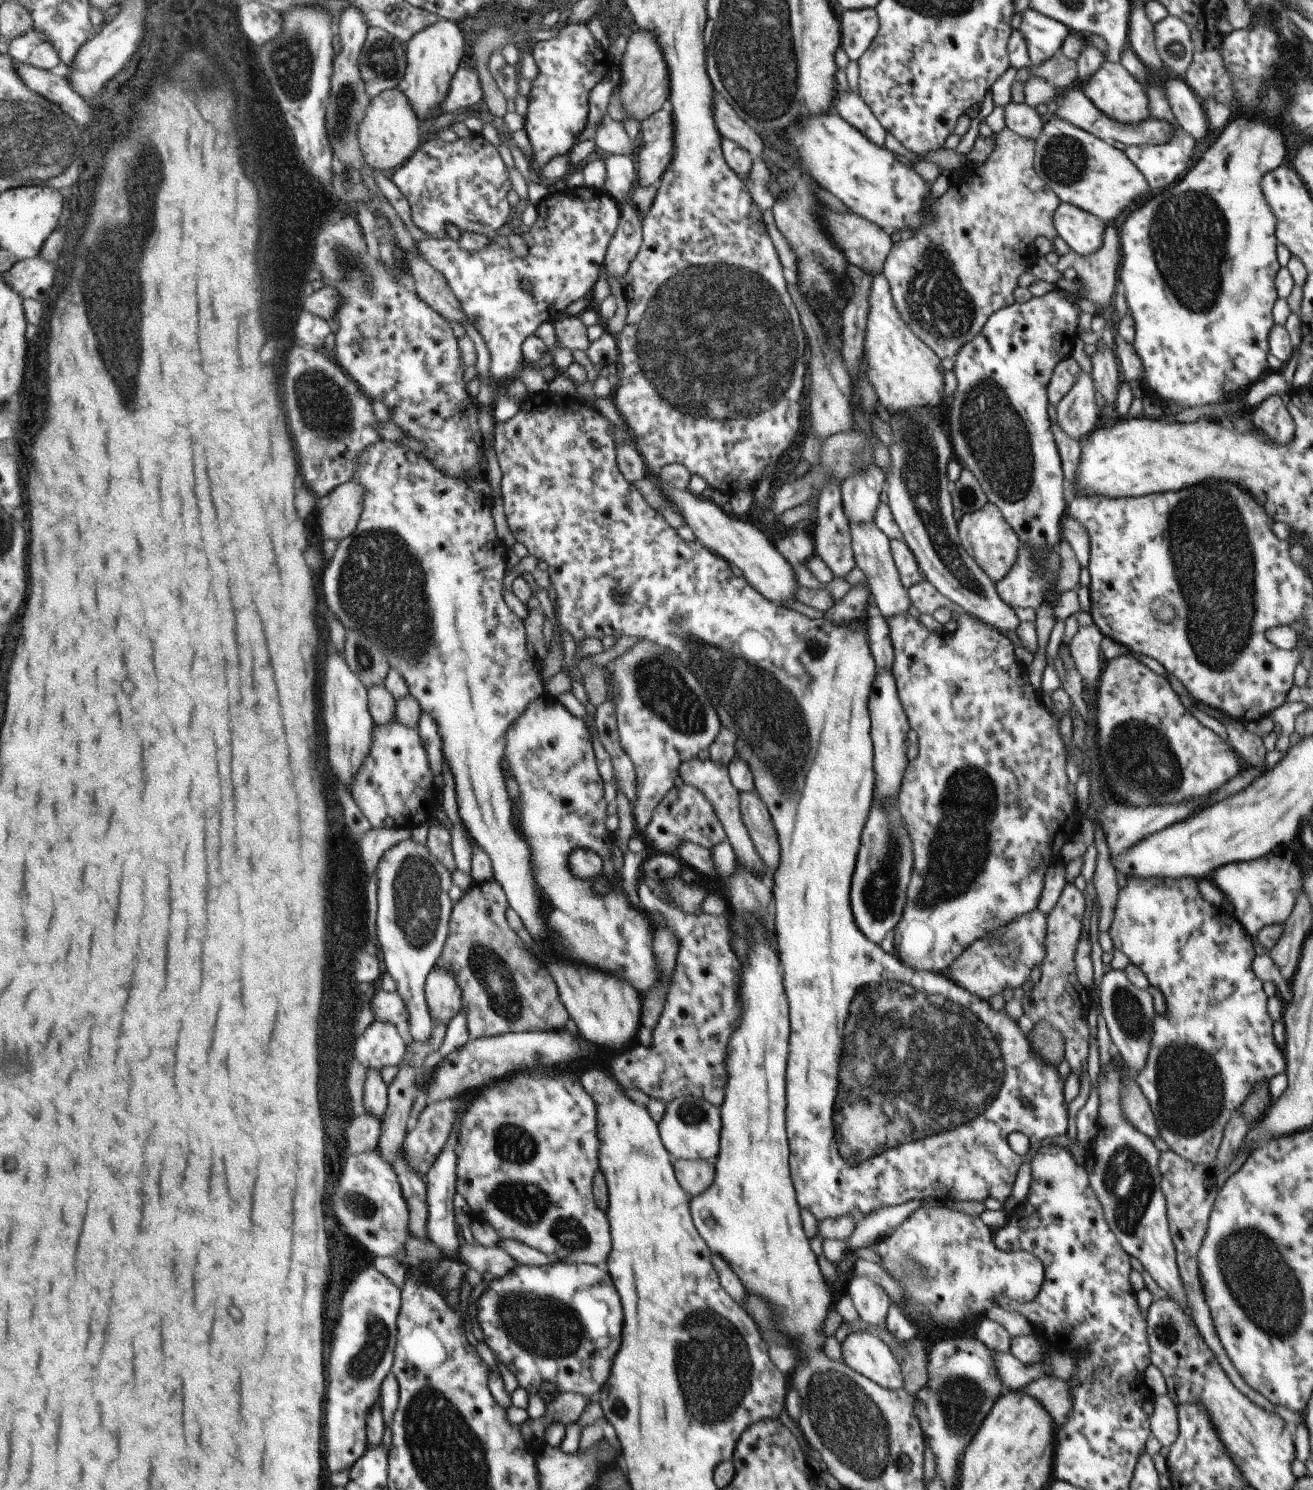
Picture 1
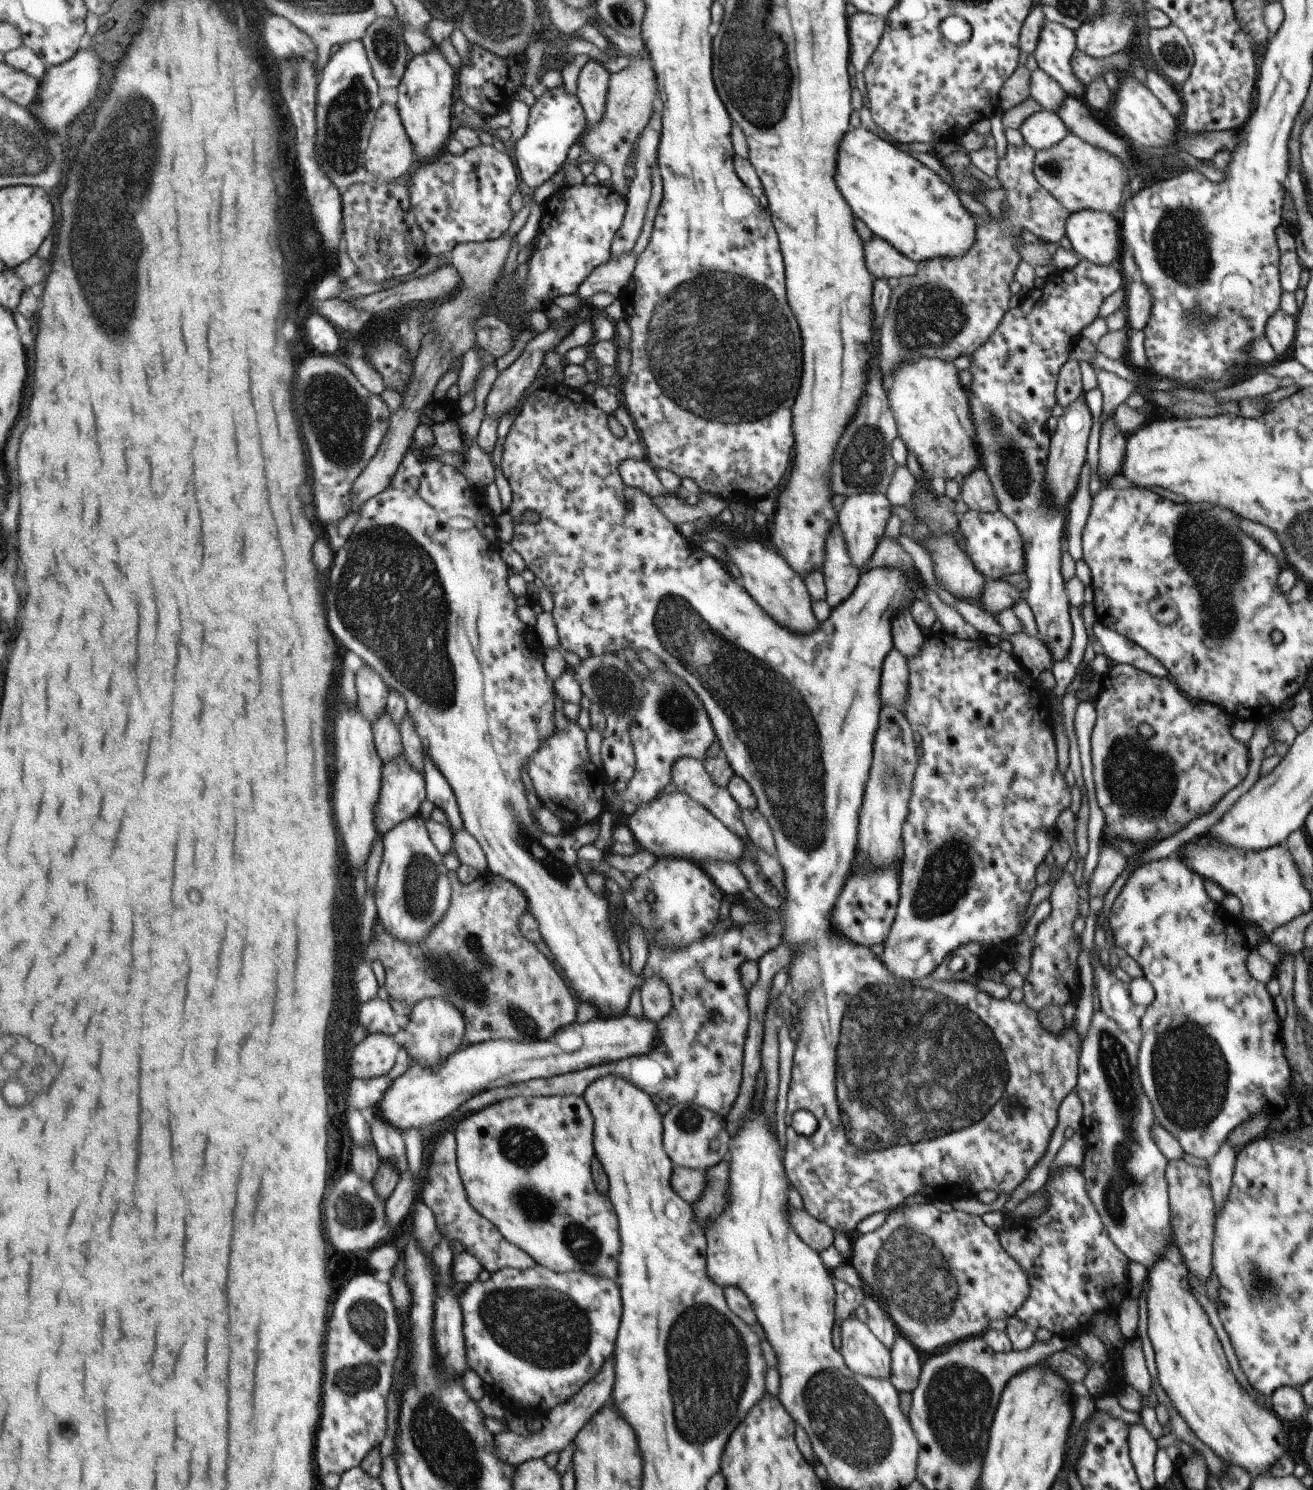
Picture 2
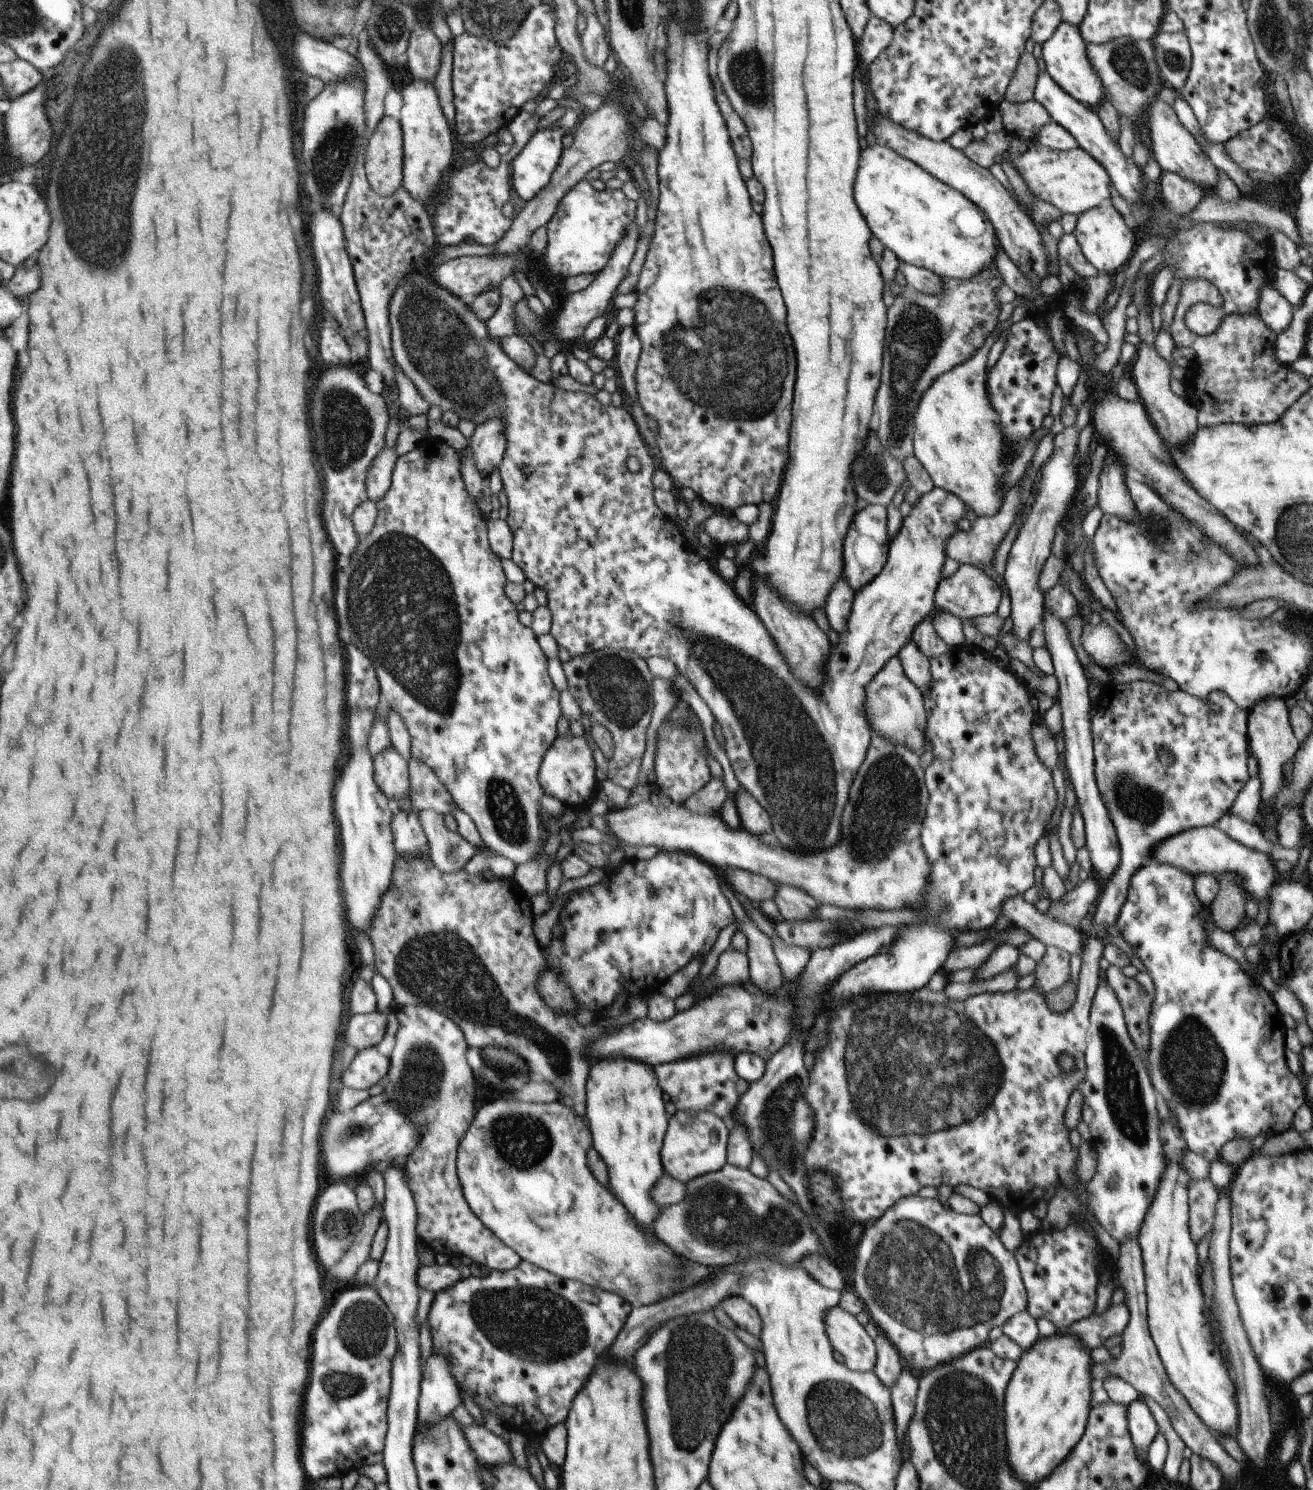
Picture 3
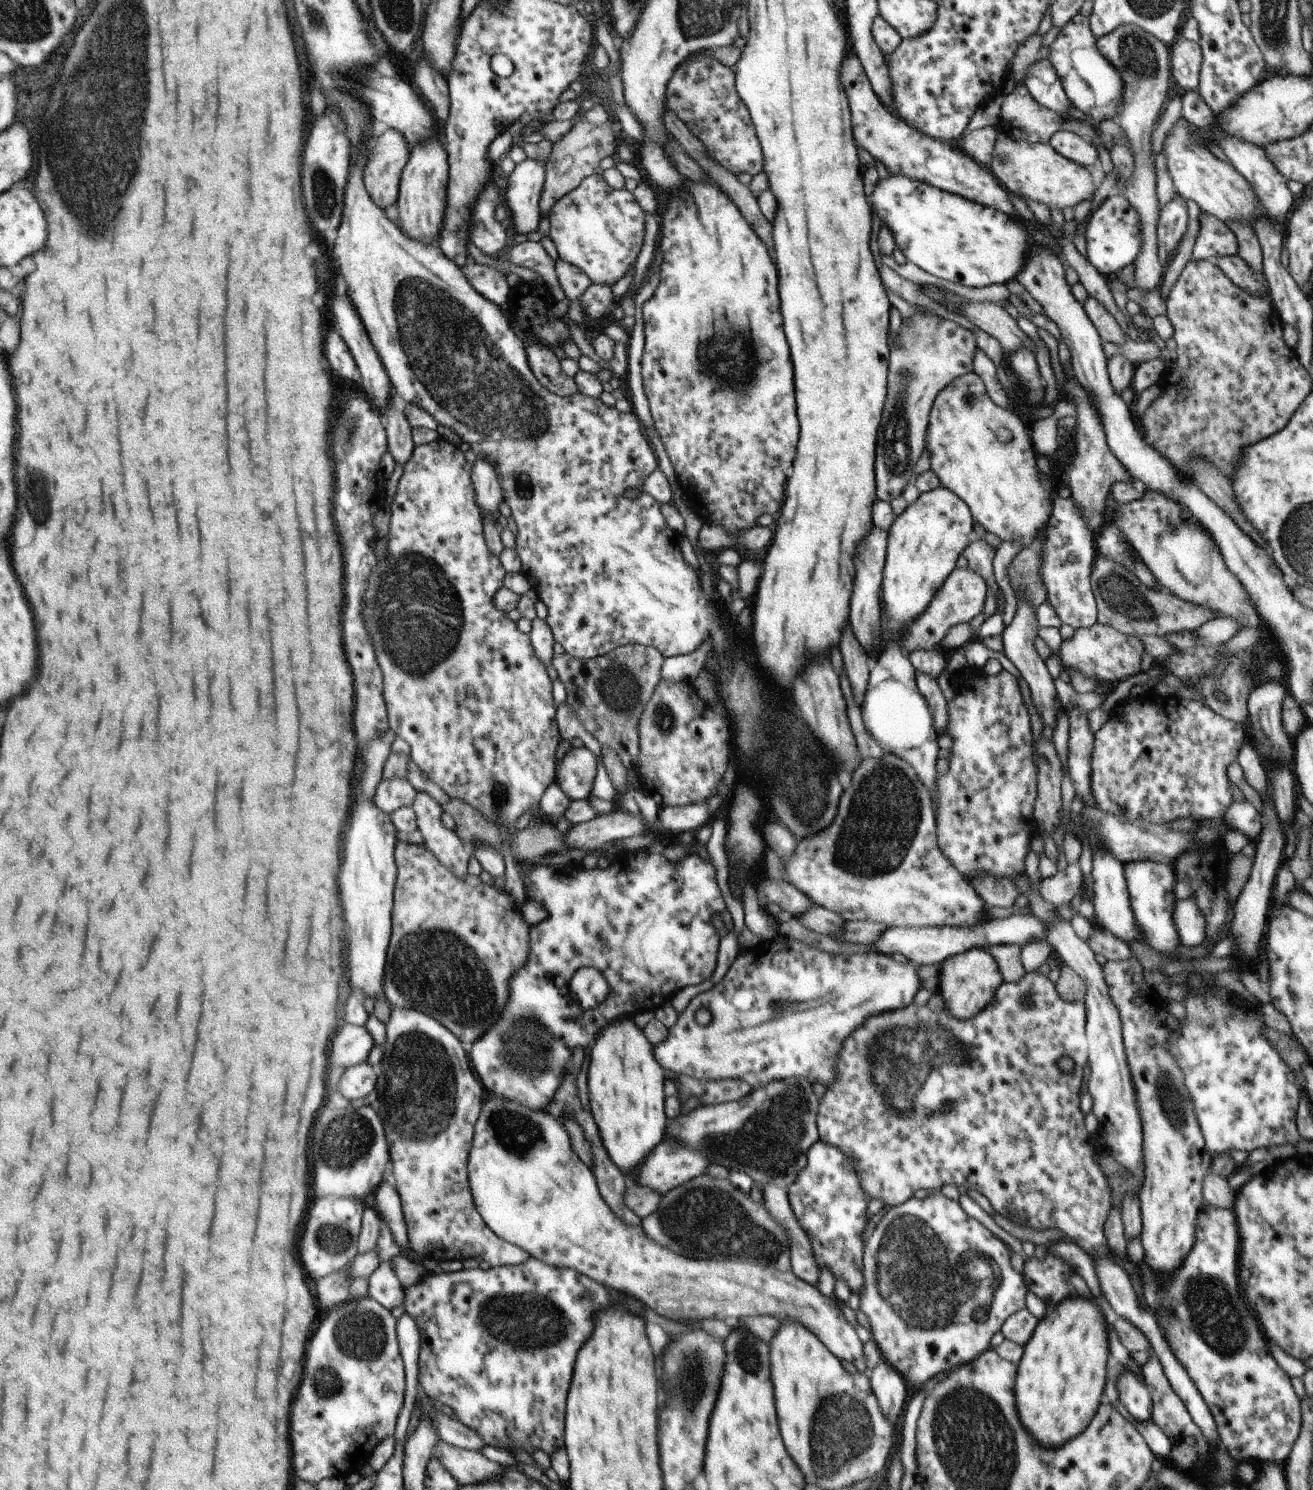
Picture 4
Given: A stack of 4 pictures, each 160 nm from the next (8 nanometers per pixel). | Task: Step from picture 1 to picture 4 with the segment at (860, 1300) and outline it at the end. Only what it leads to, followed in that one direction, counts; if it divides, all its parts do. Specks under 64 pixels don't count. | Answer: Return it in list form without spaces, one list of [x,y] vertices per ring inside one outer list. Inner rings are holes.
[[[880,1356],[877,1365],[866,1375],[879,1410],[887,1422],[896,1429],[906,1404],[905,1381],[883,1356]]]

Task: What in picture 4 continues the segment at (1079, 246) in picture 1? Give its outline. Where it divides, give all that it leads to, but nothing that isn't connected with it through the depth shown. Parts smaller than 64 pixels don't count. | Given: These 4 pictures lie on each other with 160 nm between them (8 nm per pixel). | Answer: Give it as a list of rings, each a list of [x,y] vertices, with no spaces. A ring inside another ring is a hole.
[[[1112,192],[1089,215],[1086,232],[1086,259],[1089,264],[1106,279],[1119,274],[1127,264],[1133,264],[1141,248],[1140,220],[1128,200],[1119,193]]]

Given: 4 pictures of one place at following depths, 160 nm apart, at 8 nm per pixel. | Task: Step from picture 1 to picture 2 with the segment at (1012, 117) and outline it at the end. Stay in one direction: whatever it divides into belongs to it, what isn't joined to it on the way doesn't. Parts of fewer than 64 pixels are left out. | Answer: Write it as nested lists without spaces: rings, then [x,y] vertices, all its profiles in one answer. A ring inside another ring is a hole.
[[[1041,111],[1022,121],[1018,131],[1023,144],[1038,151],[1057,144],[1066,135],[1067,128],[1053,111]]]

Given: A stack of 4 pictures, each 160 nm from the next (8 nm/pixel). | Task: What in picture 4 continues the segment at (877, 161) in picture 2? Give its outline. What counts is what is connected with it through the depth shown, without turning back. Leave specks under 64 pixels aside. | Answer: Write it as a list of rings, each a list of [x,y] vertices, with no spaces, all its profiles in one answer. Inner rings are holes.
[[[889,173],[890,177],[878,180],[871,194],[871,202],[879,220],[887,227],[894,238],[894,244],[901,250],[906,261],[925,270],[933,276],[957,282],[966,287],[981,288],[989,285],[1005,285],[1014,280],[1023,268],[1028,251],[1036,245],[1046,249],[1058,258],[1061,253],[1057,239],[1041,223],[1032,225],[1029,221],[1010,217],[1004,212],[982,204],[971,202],[940,188],[926,185],[923,181]]]

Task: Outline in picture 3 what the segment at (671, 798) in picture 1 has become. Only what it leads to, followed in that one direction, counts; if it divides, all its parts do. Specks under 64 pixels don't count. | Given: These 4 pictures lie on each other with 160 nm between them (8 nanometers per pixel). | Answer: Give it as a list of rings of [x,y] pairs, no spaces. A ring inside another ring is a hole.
[[[872,736],[863,764],[855,774],[855,780],[849,788],[849,798],[843,808],[841,818],[841,838],[835,848],[825,848],[823,852],[791,852],[787,848],[767,848],[755,836],[743,830],[729,830],[718,815],[694,815],[677,803],[663,808],[652,799],[634,806],[628,805],[620,809],[609,809],[603,815],[608,832],[621,843],[633,846],[656,846],[661,851],[681,851],[701,854],[707,864],[723,868],[735,866],[755,874],[761,874],[773,882],[781,882],[793,886],[797,890],[807,892],[811,898],[821,904],[829,904],[835,908],[849,910],[901,910],[915,909],[924,900],[924,890],[930,875],[930,864],[924,855],[920,843],[920,830],[928,801],[928,790],[924,783],[924,770],[919,767],[919,754],[910,751],[903,745],[893,744],[883,737]]]

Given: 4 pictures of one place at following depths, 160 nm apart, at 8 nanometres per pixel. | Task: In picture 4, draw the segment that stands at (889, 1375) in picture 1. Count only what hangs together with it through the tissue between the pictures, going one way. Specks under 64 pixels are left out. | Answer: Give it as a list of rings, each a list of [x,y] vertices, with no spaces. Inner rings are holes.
[[[489,1095],[479,1115],[474,1136],[474,1147],[468,1162],[470,1187],[482,1219],[503,1240],[522,1248],[530,1256],[554,1267],[575,1269],[597,1284],[613,1290],[625,1290],[641,1300],[653,1312],[671,1320],[725,1320],[767,1314],[777,1320],[793,1320],[812,1332],[827,1350],[839,1360],[851,1362],[857,1373],[866,1374],[862,1344],[834,1300],[822,1296],[817,1289],[792,1272],[777,1272],[749,1262],[705,1262],[687,1260],[649,1242],[639,1226],[629,1228],[613,1216],[605,1206],[590,1168],[573,1152],[570,1137],[556,1117],[546,1110],[536,1111]]]

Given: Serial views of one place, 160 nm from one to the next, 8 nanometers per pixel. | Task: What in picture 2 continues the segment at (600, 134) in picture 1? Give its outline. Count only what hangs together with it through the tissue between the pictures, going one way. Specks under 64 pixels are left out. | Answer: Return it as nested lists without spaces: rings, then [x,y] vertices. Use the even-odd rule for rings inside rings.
[[[590,58],[580,68],[575,96],[587,119],[587,127],[594,127],[603,112],[608,75],[603,65]]]

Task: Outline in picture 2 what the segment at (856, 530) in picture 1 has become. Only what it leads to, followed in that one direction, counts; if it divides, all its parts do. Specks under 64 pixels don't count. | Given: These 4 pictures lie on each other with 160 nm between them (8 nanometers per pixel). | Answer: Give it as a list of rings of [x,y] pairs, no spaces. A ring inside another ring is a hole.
[[[907,609],[900,611],[892,619],[892,646],[906,659],[914,657],[924,643],[920,628],[914,623]]]

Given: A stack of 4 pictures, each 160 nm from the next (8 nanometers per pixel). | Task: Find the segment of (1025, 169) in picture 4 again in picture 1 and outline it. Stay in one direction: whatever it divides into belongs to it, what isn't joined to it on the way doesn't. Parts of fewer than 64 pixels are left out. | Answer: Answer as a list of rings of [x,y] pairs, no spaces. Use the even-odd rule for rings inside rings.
[[[1054,117],[1045,122],[1040,135],[1034,140],[1034,170],[1037,176],[1055,193],[1061,203],[1067,203],[1090,212],[1104,223],[1115,220],[1121,210],[1137,204],[1149,190],[1147,181],[1123,151],[1106,144],[1090,132]]]

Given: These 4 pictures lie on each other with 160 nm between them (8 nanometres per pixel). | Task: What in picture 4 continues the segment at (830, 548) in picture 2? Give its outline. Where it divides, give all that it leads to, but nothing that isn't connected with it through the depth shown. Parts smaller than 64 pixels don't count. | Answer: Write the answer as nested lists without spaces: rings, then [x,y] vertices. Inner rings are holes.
[[[849,628],[843,630],[841,644],[839,644],[839,652],[841,652],[841,656],[843,656],[845,676],[847,676],[847,680],[849,680],[851,694],[853,694],[855,702],[860,703],[867,686],[868,670],[873,666],[875,658],[867,658],[867,656],[863,654],[861,646],[857,644],[857,640],[853,638],[853,634],[851,634]]]

